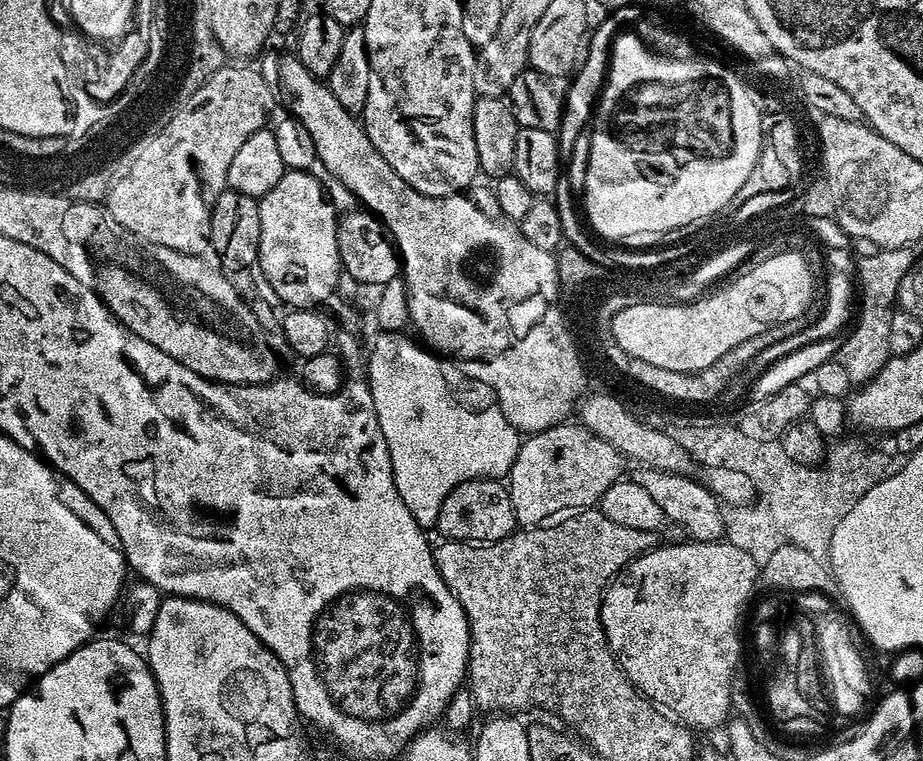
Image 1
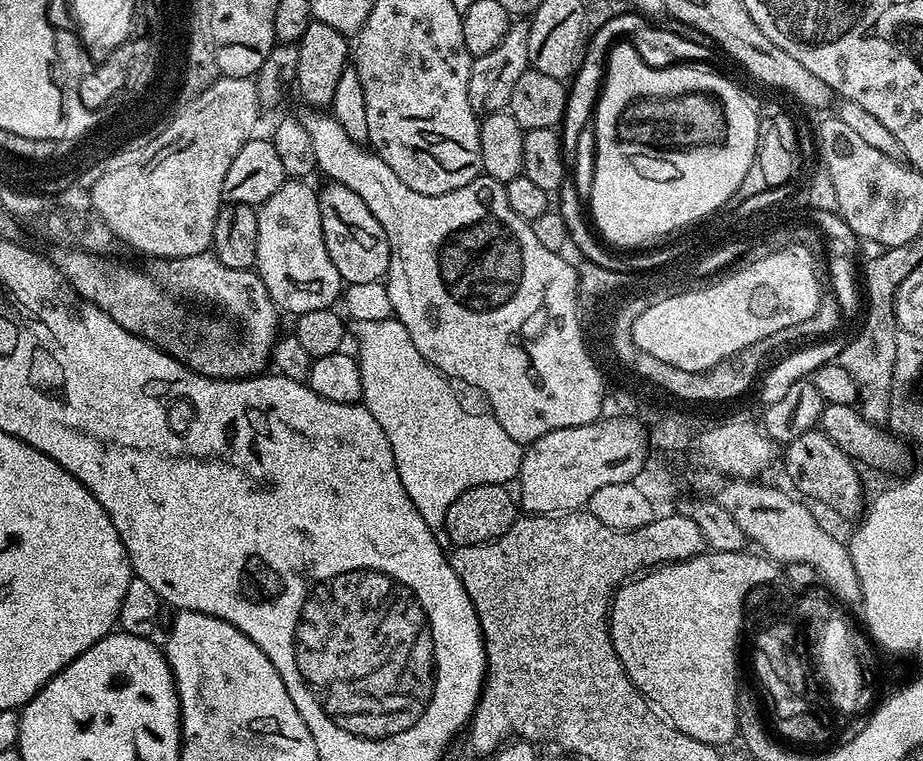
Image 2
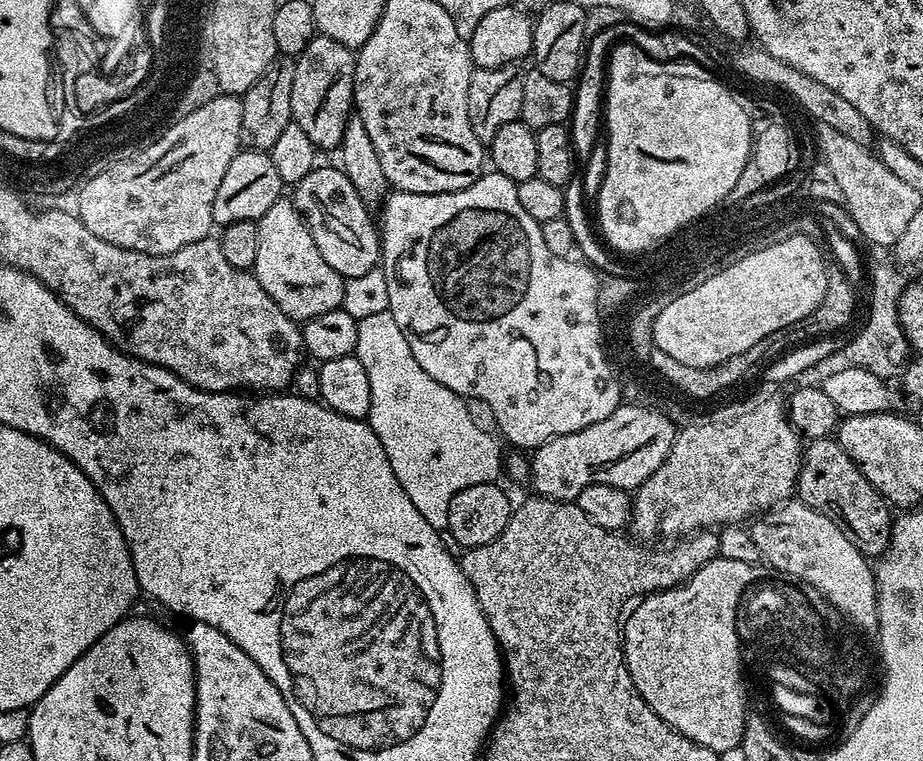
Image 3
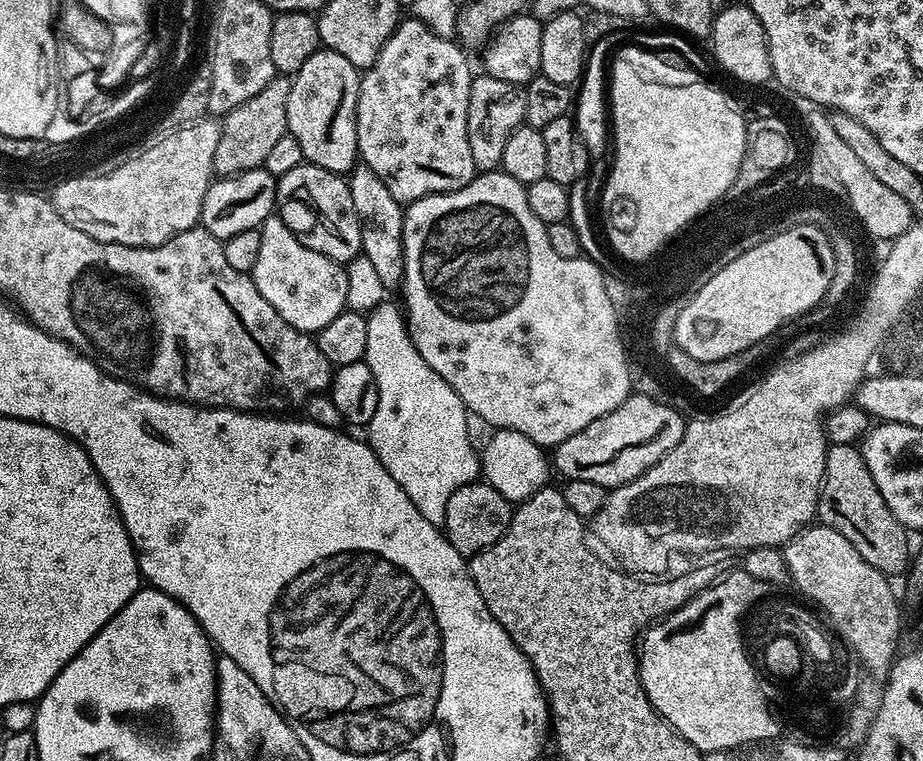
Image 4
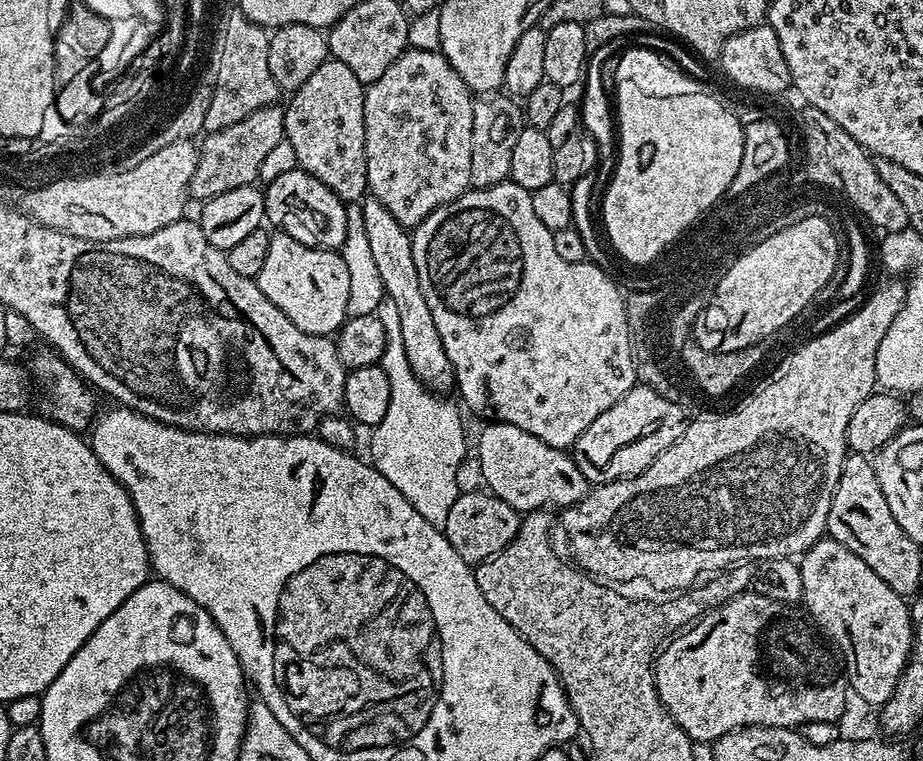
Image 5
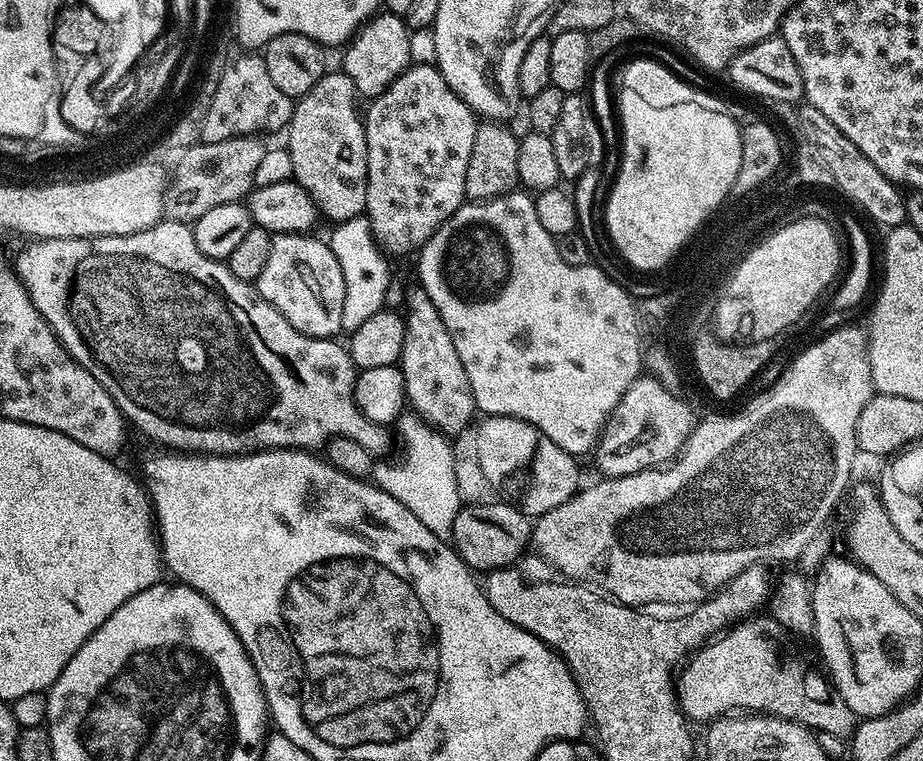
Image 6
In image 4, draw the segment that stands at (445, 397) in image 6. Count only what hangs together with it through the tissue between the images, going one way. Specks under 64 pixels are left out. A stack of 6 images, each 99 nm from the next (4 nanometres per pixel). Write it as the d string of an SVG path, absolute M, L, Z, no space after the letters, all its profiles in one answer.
M362 162L352 169L347 182L350 186L350 198L354 198L354 211L360 219L362 256L370 260L385 289L399 289L404 279L404 208L394 198L394 194L386 190L386 182L382 182L382 178L378 178L378 174L374 174L374 170L370 170Z

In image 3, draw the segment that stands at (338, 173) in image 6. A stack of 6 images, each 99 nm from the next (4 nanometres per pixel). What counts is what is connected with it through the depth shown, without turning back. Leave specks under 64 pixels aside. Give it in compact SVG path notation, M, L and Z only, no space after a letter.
M319 34L295 57L294 86L291 87L292 119L314 142L317 150L339 149L340 139L349 116L354 112L354 70L356 58L353 49Z

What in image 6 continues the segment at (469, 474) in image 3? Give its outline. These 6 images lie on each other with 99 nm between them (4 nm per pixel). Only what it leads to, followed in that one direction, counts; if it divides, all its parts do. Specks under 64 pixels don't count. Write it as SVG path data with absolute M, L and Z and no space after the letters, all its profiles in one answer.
M412 418L404 432L404 457L393 464L377 463L370 475L377 488L390 494L390 498L398 498L426 530L441 538L451 537L454 518L462 507L460 488L456 485L456 460L448 444L451 443L443 433L419 418Z

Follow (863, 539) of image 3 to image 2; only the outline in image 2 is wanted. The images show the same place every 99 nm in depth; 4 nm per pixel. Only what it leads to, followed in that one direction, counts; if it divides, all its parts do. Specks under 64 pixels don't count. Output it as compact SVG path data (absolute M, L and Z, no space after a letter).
M813 430L798 434L783 449L782 460L783 456L784 468L788 471L789 478L796 483L795 491L801 497L809 496L804 497L809 501L821 500L844 516L861 515L866 499L864 500L864 488L860 485L860 476L856 473L857 465L837 444L830 442L825 432Z

